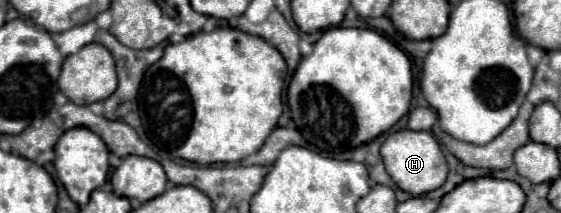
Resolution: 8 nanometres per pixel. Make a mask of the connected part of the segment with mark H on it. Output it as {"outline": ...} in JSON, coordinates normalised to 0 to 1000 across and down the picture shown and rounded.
{"outline":[[[711,610],[711,620],[693,629],[686,648],[686,667],[679,676],[679,742],[683,742],[686,798],[697,826],[697,845],[715,892],[722,892],[736,920],[750,920],[750,911],[761,911],[768,892],[779,892],[783,873],[790,873],[790,854],[797,836],[797,751],[786,714],[783,667],[772,648],[768,620]]]}

